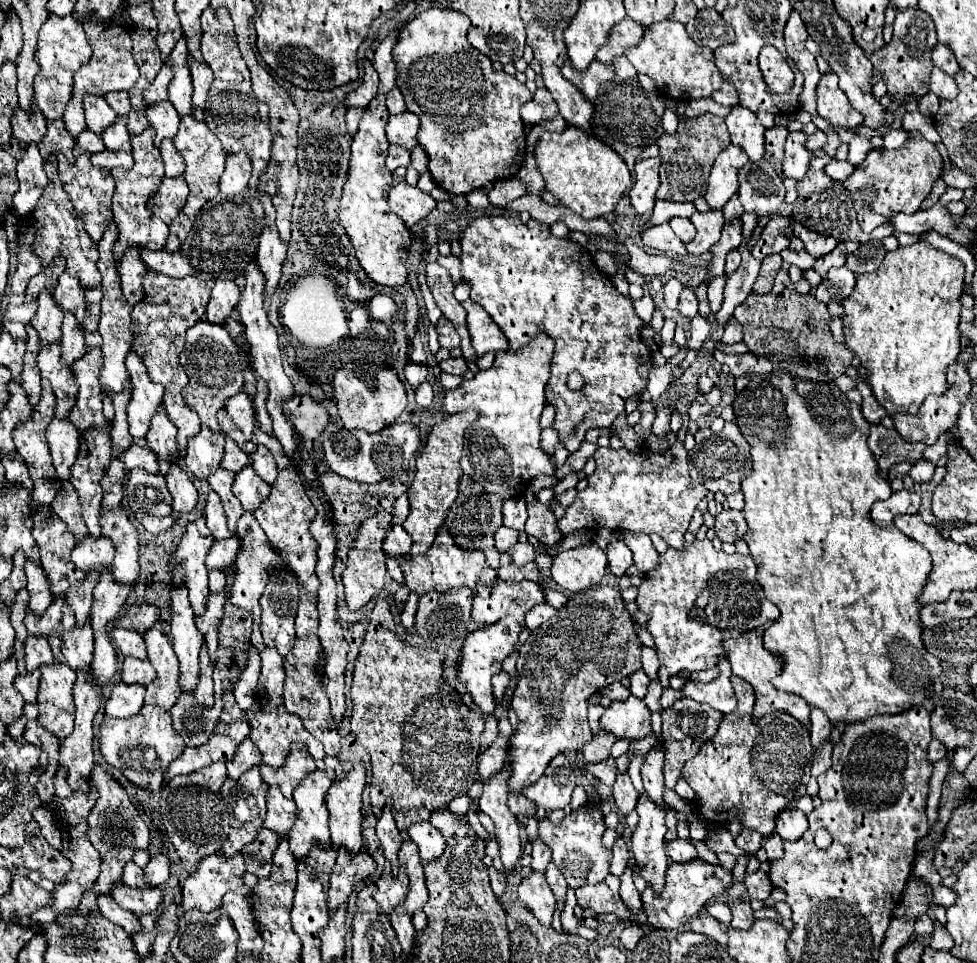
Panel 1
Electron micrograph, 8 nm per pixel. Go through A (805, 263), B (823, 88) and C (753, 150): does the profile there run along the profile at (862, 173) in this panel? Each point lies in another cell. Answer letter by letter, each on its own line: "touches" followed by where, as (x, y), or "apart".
A: apart
B: apart
C: apart

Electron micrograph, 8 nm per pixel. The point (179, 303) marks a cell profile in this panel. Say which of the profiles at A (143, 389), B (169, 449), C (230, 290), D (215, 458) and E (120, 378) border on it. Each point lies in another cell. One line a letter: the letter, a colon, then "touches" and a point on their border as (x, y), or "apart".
A: touches (148, 375)
B: touches (175, 426)
C: touches (207, 303)
D: touches (190, 437)
E: touches (130, 329)

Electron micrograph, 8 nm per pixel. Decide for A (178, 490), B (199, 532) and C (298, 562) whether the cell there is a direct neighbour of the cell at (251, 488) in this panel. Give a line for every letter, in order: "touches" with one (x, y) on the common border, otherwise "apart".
A: apart
B: apart
C: touches (264, 500)

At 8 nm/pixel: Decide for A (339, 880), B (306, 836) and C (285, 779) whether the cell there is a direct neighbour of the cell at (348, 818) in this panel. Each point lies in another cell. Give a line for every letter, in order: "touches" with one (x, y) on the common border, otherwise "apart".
A: touches (349, 852)
B: touches (328, 814)
C: apart

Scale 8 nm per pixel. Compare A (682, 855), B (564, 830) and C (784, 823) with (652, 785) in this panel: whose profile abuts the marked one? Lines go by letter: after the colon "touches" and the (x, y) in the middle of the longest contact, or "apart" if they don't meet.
A: apart
B: apart
C: apart

